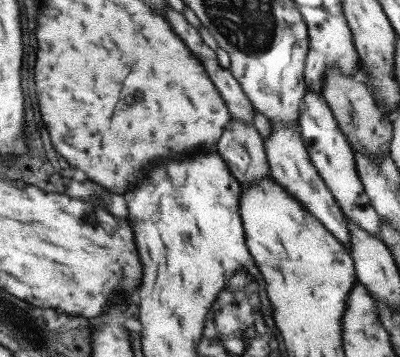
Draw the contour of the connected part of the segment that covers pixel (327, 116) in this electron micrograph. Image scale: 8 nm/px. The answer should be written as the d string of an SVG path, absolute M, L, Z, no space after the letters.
M306 90L303 94L297 126L311 164L317 170L319 177L323 179L340 211L347 218L351 218L357 227L370 235L374 235L374 237L378 237L379 218L371 208L369 199L364 193L355 171L352 149L349 147L349 142L345 139L343 132L339 130L339 126L337 126L337 122L335 122L335 118L333 118L333 114L331 114L331 110L327 107L327 102L321 93L317 94L313 90Z

